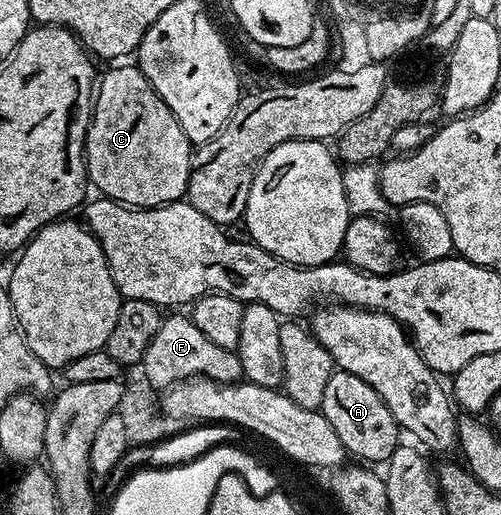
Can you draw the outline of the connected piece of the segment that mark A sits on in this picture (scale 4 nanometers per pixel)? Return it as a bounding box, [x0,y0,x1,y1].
[321,369,401,464]

